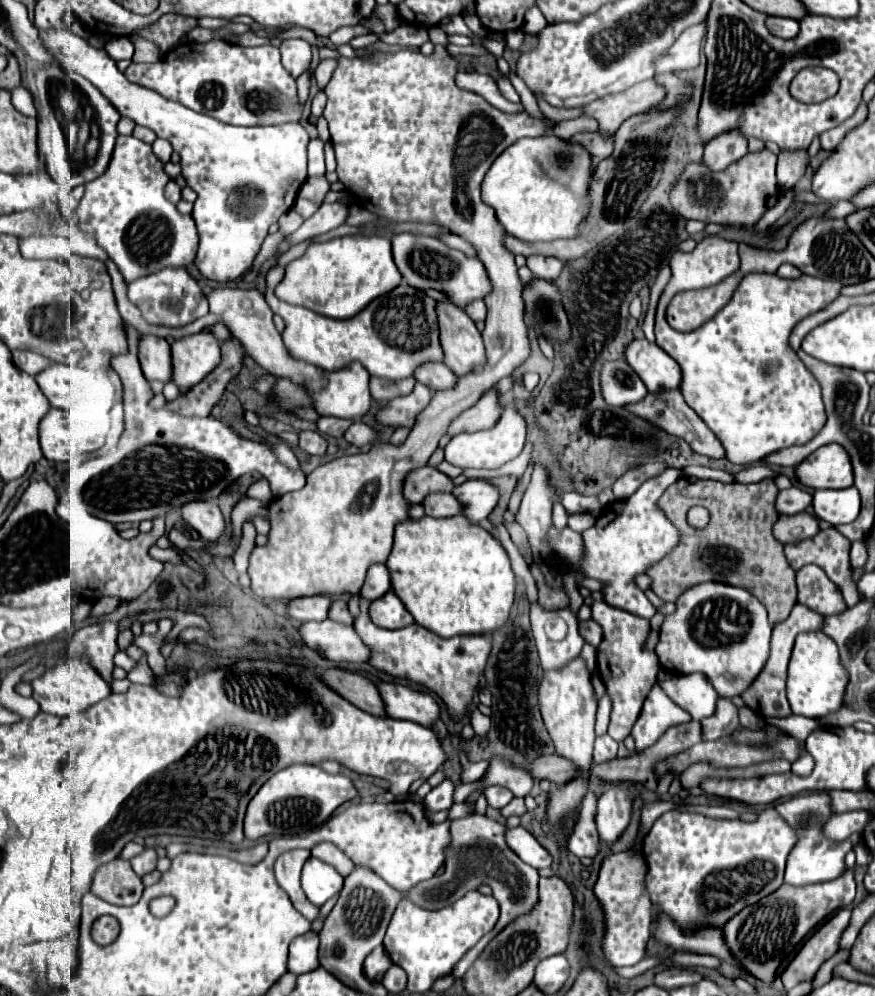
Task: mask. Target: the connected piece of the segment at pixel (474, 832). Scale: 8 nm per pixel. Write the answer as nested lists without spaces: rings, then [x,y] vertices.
[[[465,816],[459,820],[453,820],[449,826],[451,832],[451,842],[449,848],[445,852],[445,874],[419,882],[417,886],[413,886],[409,890],[409,900],[413,900],[417,906],[421,908],[443,908],[447,904],[453,904],[455,900],[459,900],[461,896],[465,896],[469,890],[487,884],[493,888],[493,898],[499,902],[501,908],[501,916],[495,924],[495,928],[491,930],[489,936],[483,936],[479,940],[479,950],[469,950],[467,954],[463,954],[463,958],[455,964],[453,968],[453,976],[461,978],[469,964],[473,964],[475,956],[479,956],[481,948],[485,948],[485,942],[489,942],[497,932],[501,932],[501,928],[505,928],[505,924],[509,924],[511,920],[515,920],[517,916],[529,912],[533,908],[533,904],[537,902],[537,882],[539,882],[539,874],[535,868],[531,868],[529,864],[525,864],[507,844],[505,844],[505,826],[501,826],[499,822],[487,818],[487,816]]]

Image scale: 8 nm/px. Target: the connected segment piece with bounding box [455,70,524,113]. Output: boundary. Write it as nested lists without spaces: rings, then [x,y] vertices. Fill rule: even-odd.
[[[459,70],[457,76],[455,76],[455,84],[461,88],[461,90],[469,90],[469,92],[475,92],[479,96],[483,96],[489,104],[493,104],[495,108],[499,108],[501,112],[506,113],[517,113],[524,110],[524,107],[521,103],[509,102],[505,100],[497,86],[495,86],[495,80],[487,74],[467,74],[465,70]]]

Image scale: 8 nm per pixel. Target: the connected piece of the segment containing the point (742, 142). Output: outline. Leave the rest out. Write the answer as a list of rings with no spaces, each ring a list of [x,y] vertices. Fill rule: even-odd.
[[[729,130],[725,134],[715,136],[705,146],[703,162],[705,166],[713,168],[713,172],[725,170],[735,160],[747,154],[747,138],[739,130]]]

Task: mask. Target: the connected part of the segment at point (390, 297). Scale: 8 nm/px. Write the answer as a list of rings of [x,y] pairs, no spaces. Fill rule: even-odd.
[[[271,268],[265,276],[267,290],[265,300],[275,314],[285,322],[283,342],[295,358],[315,364],[323,370],[339,370],[353,360],[359,360],[371,376],[389,380],[401,380],[413,376],[415,368],[425,362],[443,360],[435,300],[425,296],[421,290],[411,286],[399,286],[389,294],[375,298],[365,310],[349,320],[333,320],[321,314],[313,314],[309,308],[291,306],[275,296],[275,282],[281,282],[283,268]],[[411,300],[411,306],[409,306]]]

